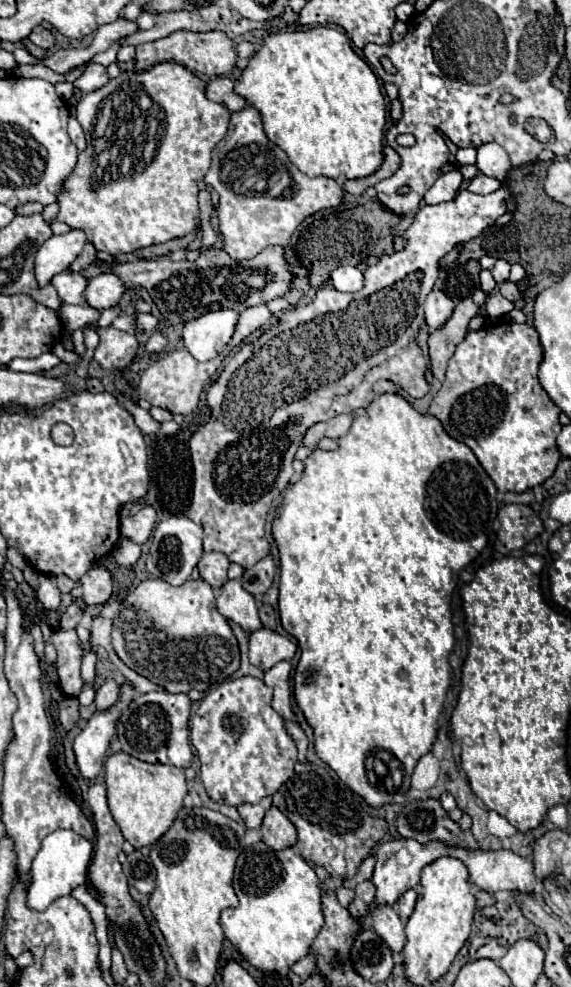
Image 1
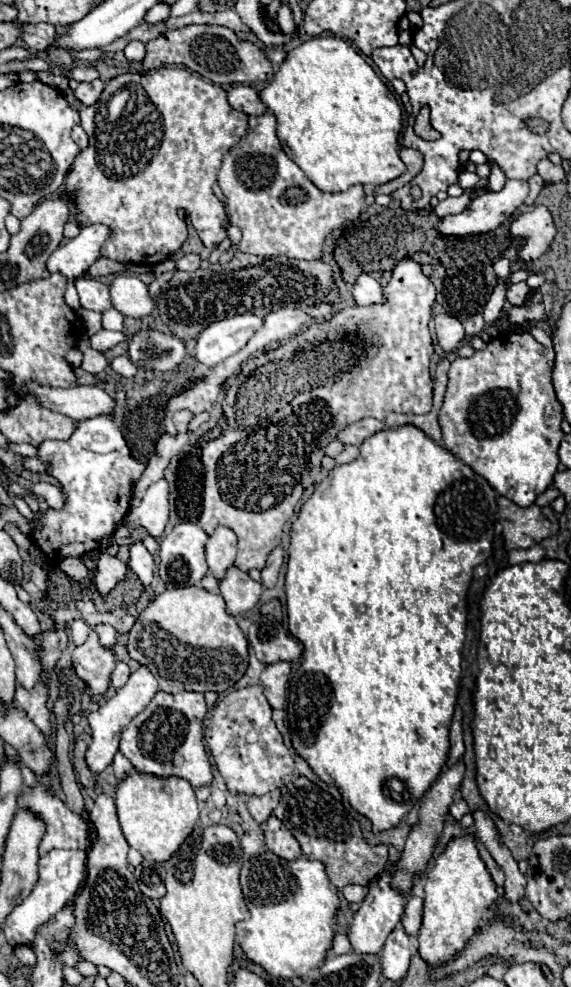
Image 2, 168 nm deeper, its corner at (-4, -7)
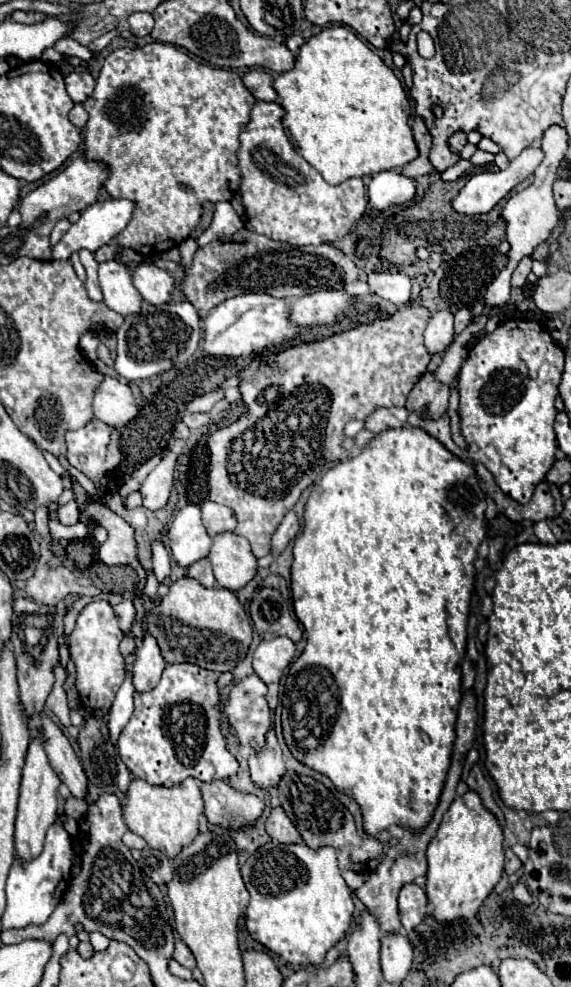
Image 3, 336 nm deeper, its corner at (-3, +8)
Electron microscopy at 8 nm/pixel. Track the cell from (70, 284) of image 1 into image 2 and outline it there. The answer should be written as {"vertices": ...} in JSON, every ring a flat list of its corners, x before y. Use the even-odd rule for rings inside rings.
{"vertices":[[88,276,78,278,76,290,78,290,78,296,80,296,80,306,86,308,86,310,104,312,112,306,108,286,100,280,94,280,94,278,88,278]]}

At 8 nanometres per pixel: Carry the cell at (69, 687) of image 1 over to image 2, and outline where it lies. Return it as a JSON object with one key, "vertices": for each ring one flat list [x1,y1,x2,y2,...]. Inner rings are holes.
{"vertices":[[74,620,70,632,72,632,72,636,74,636,74,644,80,646,80,644,86,642,86,638,88,638,88,624,84,624,82,620]]}

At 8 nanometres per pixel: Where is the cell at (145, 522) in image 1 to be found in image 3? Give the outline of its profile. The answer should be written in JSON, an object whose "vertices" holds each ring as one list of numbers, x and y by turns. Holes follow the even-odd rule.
{"vertices":[[176,439,169,455,161,459,161,463,149,473,149,477,141,485,139,493,143,497,143,507,147,507,149,511,159,511,167,503,173,487,173,469,183,449,185,449,185,442,182,439]]}

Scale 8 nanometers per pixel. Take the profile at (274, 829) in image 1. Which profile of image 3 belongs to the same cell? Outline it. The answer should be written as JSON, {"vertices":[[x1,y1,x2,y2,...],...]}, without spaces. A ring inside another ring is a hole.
{"vertices":[[275,807,267,819,267,833,279,843,301,843,301,835,281,807]]}

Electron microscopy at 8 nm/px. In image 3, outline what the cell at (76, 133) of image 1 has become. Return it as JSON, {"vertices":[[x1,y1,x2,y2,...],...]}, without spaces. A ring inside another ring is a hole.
{"vertices":[[77,103,77,105,69,111,69,121,71,121,75,127,79,127,79,129,85,127,85,123,87,123,87,111,83,109,81,103]]}

